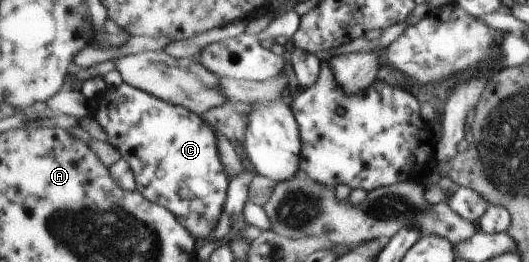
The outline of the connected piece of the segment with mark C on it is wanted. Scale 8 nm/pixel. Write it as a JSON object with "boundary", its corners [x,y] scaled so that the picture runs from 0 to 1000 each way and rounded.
{"boundary":[[[246,321],[200,340],[187,366],[193,389],[178,454],[191,473],[204,546],[227,584],[229,607],[240,607],[248,622],[259,676],[259,721],[284,767],[327,802],[371,912],[397,916],[425,809],[437,695],[418,611],[405,492],[371,427],[325,401]]]}

